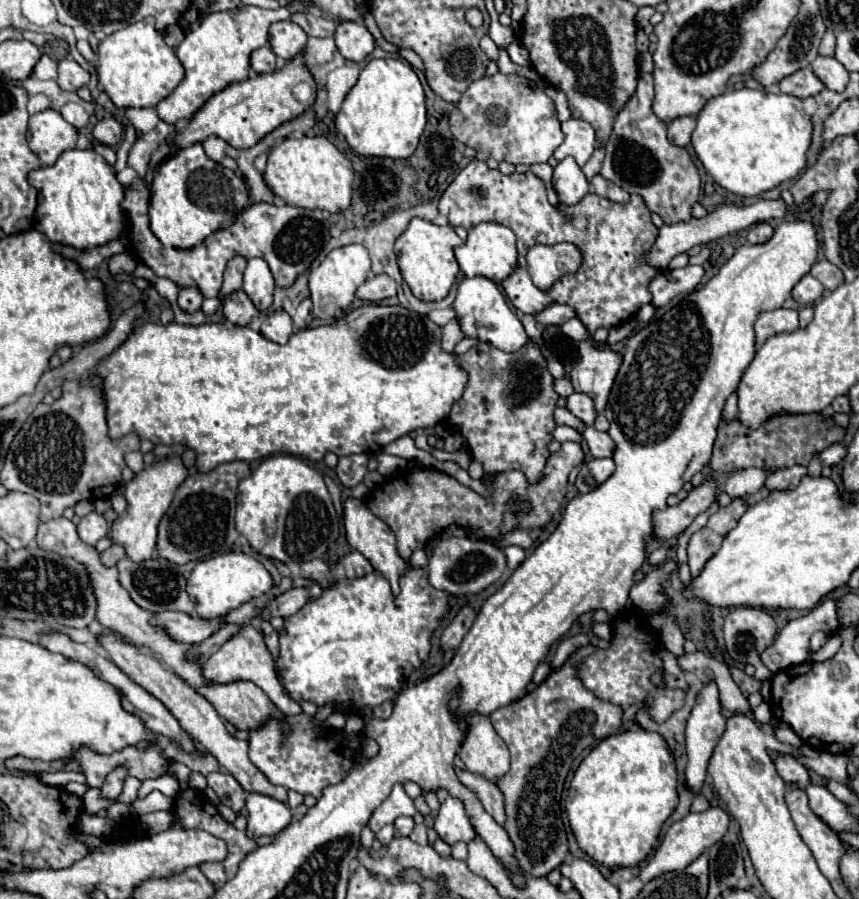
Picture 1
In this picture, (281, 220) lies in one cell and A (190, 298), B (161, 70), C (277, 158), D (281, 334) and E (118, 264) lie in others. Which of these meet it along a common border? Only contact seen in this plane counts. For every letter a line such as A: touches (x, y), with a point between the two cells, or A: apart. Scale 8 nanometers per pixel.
A: touches (196, 286)
B: apart
C: touches (304, 208)
D: apart
E: touches (132, 255)

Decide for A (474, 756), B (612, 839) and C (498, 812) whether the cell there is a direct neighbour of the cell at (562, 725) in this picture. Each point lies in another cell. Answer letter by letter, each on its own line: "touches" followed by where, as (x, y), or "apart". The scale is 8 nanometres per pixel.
A: touches (504, 744)
B: touches (604, 737)
C: touches (504, 803)

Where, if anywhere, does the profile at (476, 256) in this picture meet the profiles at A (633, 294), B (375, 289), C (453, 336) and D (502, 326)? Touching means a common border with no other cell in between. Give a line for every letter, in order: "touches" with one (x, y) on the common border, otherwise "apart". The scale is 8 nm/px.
A: touches (515, 242)
B: apart
C: apart
D: touches (482, 276)

